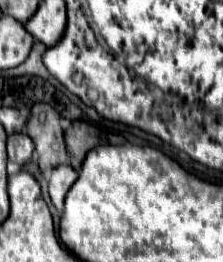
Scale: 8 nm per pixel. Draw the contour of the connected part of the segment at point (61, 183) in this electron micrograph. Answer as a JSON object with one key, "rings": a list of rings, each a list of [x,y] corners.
{"rings":[[[59,165],[49,177],[49,197],[59,213],[63,213],[63,199],[71,185],[77,181],[77,171],[69,165]]]}

